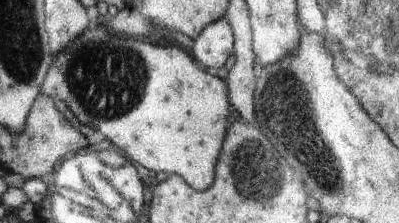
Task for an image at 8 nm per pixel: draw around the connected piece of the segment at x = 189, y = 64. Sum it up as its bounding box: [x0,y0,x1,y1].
[40,25,233,190]

